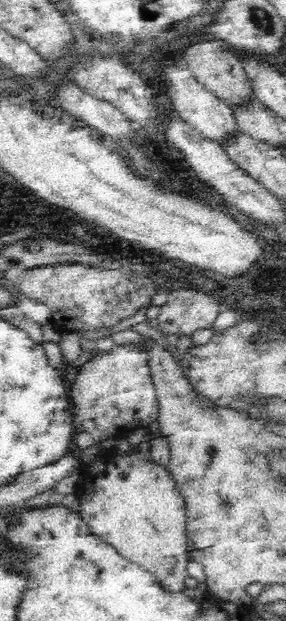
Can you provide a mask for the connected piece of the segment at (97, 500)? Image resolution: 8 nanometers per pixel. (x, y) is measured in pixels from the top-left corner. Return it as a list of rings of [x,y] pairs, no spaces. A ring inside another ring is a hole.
[[[137,449],[129,457],[120,457],[110,453],[93,455],[91,460],[80,462],[81,478],[77,488],[79,498],[78,512],[93,534],[113,545],[120,556],[139,565],[157,579],[158,586],[167,595],[183,592],[190,562],[188,542],[185,534],[186,517],[182,499],[169,473],[169,469],[142,456]]]

